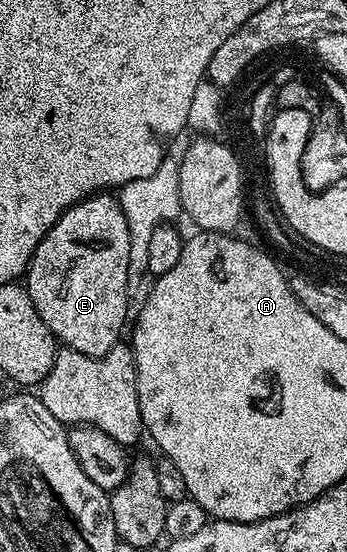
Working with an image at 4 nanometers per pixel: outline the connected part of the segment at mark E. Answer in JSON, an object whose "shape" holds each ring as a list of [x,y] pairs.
{"shape":[[[111,192],[92,194],[91,197],[83,199],[83,201],[77,203],[76,206],[69,207],[57,220],[57,224],[53,224],[53,228],[49,228],[49,232],[43,237],[41,244],[37,244],[37,248],[33,252],[25,275],[25,285],[29,296],[33,300],[33,308],[37,308],[41,320],[45,320],[45,324],[54,332],[56,339],[58,339],[66,349],[76,350],[85,356],[93,356],[94,358],[105,356],[112,348],[120,345],[122,338],[119,337],[122,336],[123,325],[127,322],[127,305],[129,305],[129,299],[127,297],[128,280],[129,224],[125,224],[125,212],[121,208],[118,197]]]}

